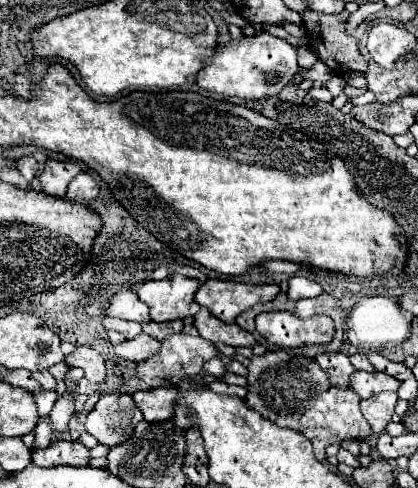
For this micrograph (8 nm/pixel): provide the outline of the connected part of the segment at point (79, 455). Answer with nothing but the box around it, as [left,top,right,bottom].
[32,440,90,468]

